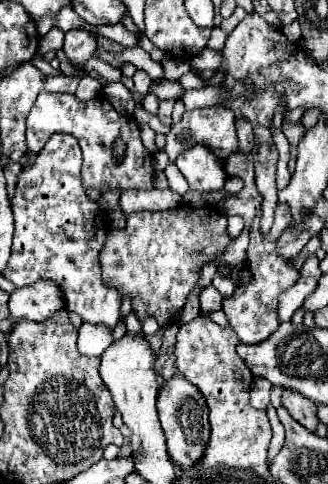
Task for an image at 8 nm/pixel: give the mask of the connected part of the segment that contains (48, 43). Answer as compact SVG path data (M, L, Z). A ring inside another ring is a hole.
M52 28L45 36L39 38L37 53L44 55L49 51L61 49L64 43L64 35L64 32L59 28Z

